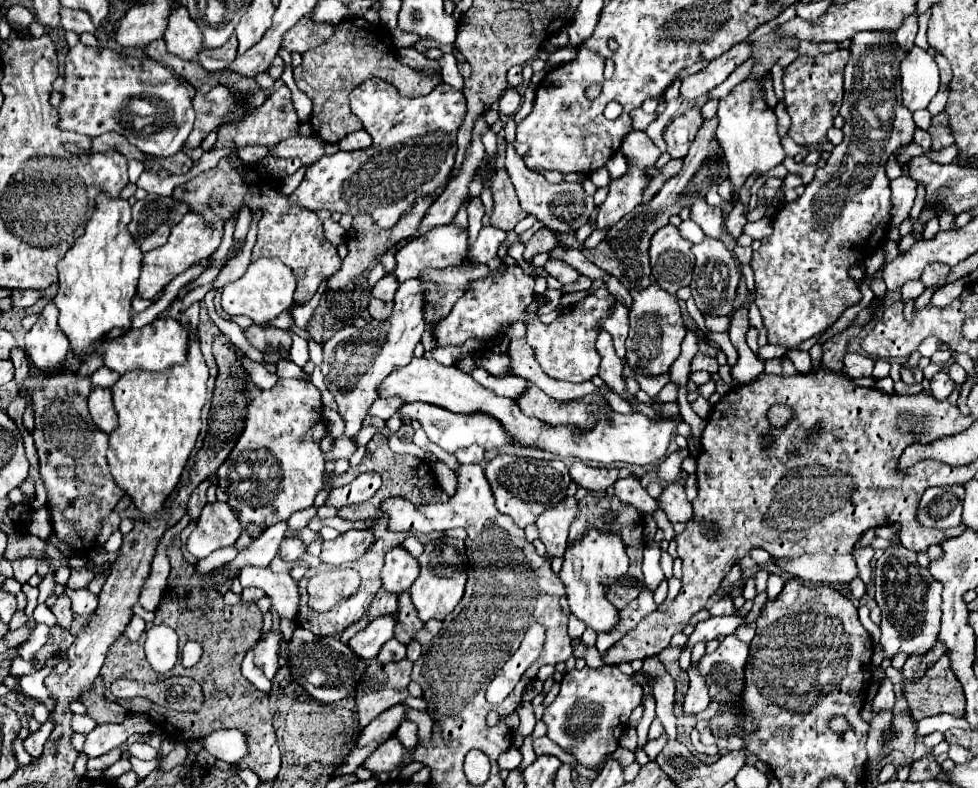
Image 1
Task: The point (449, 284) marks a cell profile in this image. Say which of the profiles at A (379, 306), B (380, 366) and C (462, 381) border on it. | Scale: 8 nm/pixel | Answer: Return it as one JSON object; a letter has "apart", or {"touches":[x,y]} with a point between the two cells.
{"A":"apart","B":{"touches":[423,300]},"C":"apart"}

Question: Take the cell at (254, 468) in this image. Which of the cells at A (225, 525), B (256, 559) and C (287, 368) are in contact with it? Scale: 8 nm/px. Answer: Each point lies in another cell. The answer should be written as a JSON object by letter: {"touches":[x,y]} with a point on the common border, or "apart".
{"A":{"touches":[241,529]},"B":{"touches":[275,523]},"C":{"touches":[294,378]}}

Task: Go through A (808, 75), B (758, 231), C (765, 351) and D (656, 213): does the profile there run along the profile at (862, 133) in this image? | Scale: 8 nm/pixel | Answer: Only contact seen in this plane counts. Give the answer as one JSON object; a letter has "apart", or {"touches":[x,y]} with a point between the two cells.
{"A":{"touches":[842,81]},"B":{"touches":[772,231]},"C":{"touches":[779,345]},"D":"apart"}

